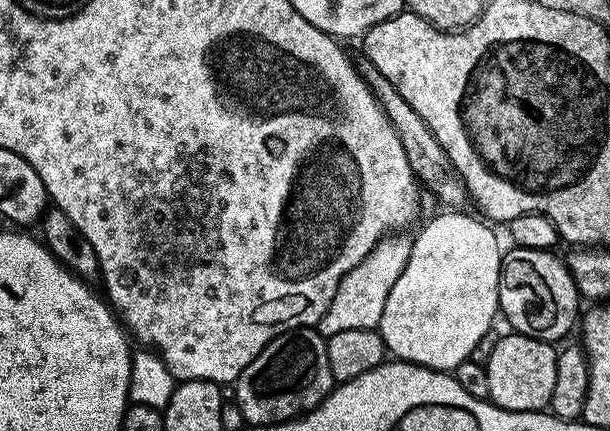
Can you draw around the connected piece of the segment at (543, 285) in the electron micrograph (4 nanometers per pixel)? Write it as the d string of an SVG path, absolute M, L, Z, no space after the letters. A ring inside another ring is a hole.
M510 248L501 262L501 278L498 283L500 312L510 321L516 332L540 341L557 343L569 333L578 320L579 294L568 264L553 251L543 249Z

